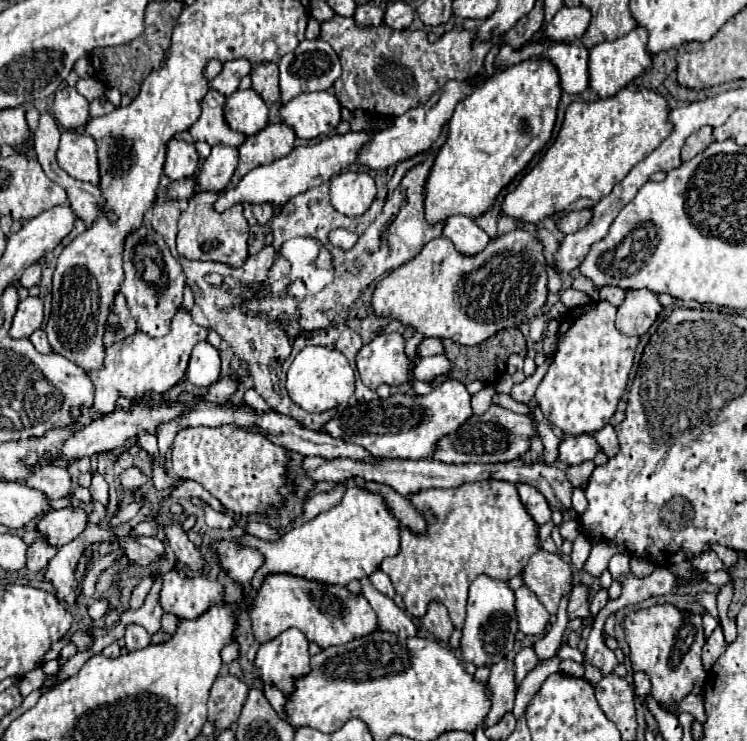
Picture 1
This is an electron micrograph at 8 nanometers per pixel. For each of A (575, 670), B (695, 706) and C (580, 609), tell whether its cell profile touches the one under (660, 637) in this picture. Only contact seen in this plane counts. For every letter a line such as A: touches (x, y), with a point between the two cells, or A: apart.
A: apart
B: touches (679, 701)
C: apart

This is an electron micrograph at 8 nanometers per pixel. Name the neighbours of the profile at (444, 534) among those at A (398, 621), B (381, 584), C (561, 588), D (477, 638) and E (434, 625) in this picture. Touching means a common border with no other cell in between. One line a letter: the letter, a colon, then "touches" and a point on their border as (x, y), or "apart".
A: touches (407, 612)
B: touches (389, 579)
C: touches (527, 560)
D: touches (468, 593)
E: touches (446, 610)

